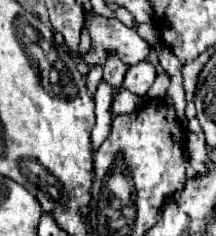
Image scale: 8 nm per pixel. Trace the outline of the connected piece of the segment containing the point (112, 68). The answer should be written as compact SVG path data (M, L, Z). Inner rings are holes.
M106 59L106 67L104 67L104 81L110 85L110 87L120 87L122 81L124 81L124 75L126 75L126 65L120 61L120 59Z

